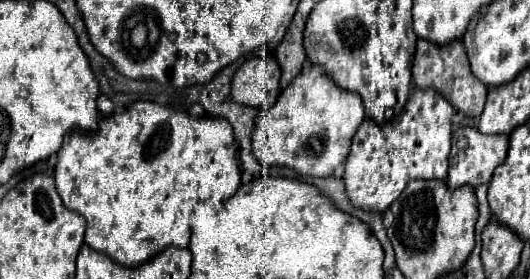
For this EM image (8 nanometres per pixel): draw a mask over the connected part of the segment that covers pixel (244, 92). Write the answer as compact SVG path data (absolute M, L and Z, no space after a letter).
M254 57L240 65L232 81L232 101L252 107L270 107L278 97L280 65L276 57Z

